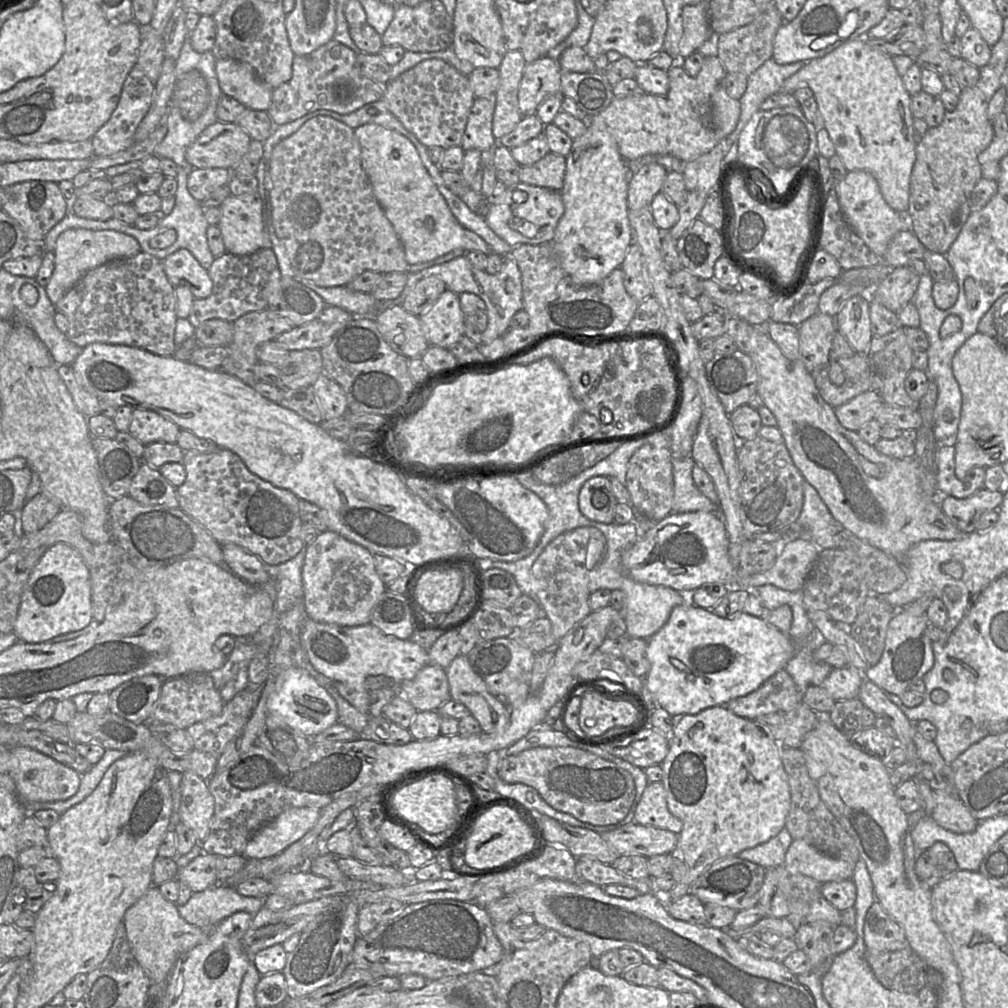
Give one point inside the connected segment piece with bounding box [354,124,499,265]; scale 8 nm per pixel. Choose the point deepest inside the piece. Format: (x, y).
(419, 214)

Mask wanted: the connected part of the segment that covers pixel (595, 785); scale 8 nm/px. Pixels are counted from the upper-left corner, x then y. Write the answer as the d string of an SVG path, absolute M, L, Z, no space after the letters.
M537 747L503 757L498 774L505 782L533 787L552 808L595 826L620 822L635 800L635 784L628 771L577 747Z

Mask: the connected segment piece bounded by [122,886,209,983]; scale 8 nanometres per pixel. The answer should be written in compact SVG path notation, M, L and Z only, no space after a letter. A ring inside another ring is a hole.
M157 886L150 887L127 909L122 923L134 958L150 980L158 983L166 983L177 959L209 935L209 930L185 921L178 912L178 905L165 899Z

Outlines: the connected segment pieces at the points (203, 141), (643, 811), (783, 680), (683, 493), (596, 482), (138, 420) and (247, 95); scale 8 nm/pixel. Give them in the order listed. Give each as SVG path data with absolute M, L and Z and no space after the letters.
M217 120L188 147L186 160L194 168L232 170L247 153L252 139L237 122Z
M651 782L645 788L639 803L634 812L634 822L642 825L651 825L662 829L667 829L675 834L682 830L683 823L675 817L667 807L666 790L662 782Z
M786 669L767 679L758 689L729 701L726 707L750 720L770 713L786 713L799 702L802 693Z
M674 457L672 459L674 479L672 512L707 511L720 516L718 505L713 503L695 485L692 476L694 464L695 461L691 457Z
M591 477L580 489L578 506L581 513L590 520L613 523L617 503L608 477Z
M133 409L128 433L146 446L153 442L176 443L180 428L155 411Z
M224 58L216 61L215 70L223 95L235 98L247 109L267 112L274 88L261 81L249 64Z

